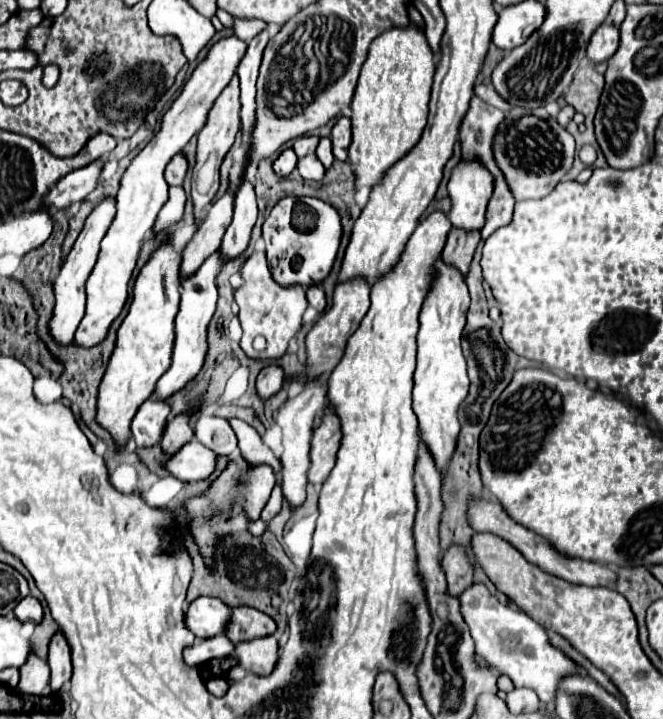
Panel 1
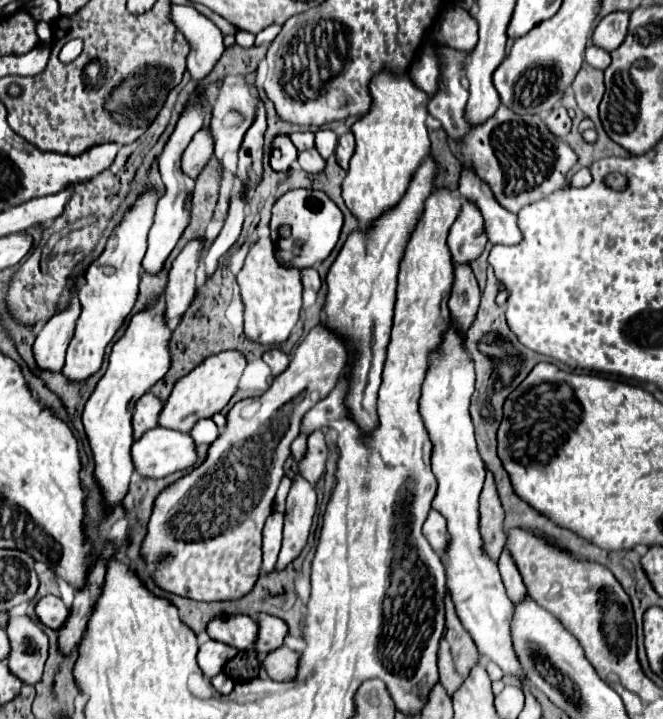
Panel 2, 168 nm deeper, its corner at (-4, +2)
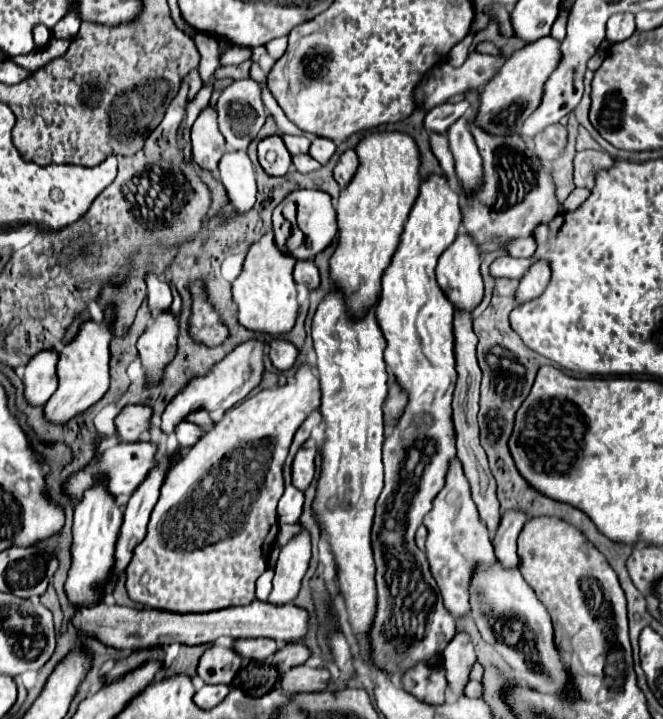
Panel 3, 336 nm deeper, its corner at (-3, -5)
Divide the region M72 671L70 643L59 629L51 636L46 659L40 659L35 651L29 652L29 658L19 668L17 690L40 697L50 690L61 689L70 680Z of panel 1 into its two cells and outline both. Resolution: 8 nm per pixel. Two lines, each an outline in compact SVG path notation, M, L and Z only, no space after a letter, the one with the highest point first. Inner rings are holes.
M60 629L51 636L46 661L51 671L50 690L57 691L70 680L73 671L70 643Z
M35 651L29 652L29 658L19 668L17 690L21 693L40 697L50 692L51 671L46 659L40 659Z

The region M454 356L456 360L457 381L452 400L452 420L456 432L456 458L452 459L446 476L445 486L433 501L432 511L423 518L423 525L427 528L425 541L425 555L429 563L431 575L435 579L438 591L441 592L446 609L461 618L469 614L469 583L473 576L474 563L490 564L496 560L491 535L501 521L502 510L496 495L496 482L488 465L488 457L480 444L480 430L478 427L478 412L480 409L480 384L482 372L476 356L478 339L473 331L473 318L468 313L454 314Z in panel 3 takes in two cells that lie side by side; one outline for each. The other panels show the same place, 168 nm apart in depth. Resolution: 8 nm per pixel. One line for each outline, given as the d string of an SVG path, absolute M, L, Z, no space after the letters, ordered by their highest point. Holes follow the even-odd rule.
M468 313L454 314L454 356L456 360L457 381L452 400L452 420L456 432L456 458L462 465L470 494L473 498L480 519L487 526L488 533L494 534L501 521L502 510L496 495L496 482L488 465L488 457L480 444L478 412L480 409L480 384L482 372L476 356L478 339L473 331L473 318Z
M452 459L445 486L437 494L432 511L425 515L422 523L427 528L424 553L431 575L441 592L446 609L454 618L461 618L470 612L469 583L470 576L473 576L474 563L490 564L496 560L496 556L491 534L480 519L459 459Z

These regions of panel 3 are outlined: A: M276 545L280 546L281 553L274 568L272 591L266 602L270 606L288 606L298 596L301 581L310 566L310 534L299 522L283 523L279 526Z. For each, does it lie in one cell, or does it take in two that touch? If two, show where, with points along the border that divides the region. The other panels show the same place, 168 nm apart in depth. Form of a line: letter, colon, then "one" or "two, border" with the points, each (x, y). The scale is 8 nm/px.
A: two, border (303, 529), (291, 538), (280, 547)

